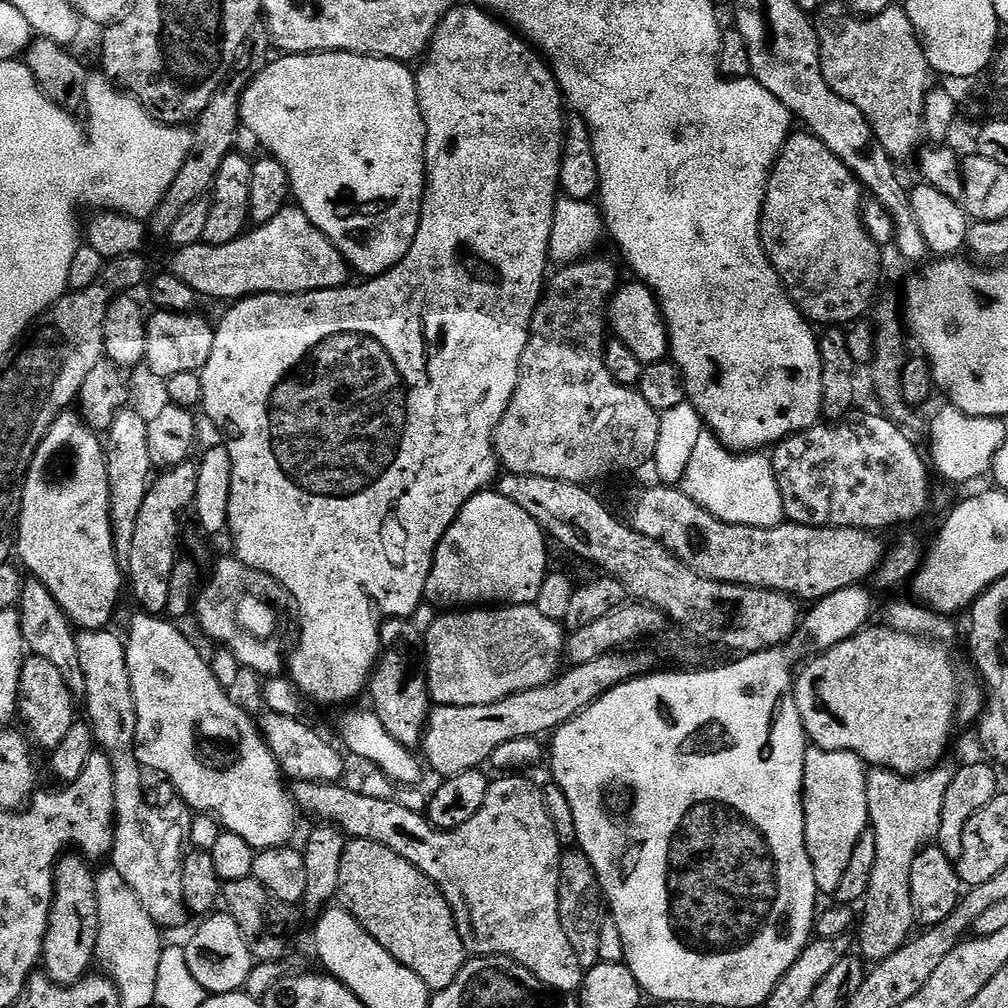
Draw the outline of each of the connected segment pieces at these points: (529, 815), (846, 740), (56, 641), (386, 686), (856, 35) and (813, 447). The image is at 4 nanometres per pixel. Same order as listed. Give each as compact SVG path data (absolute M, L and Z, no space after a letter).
M504 774L496 778L500 780L493 779L488 786L486 802L482 802L482 810L478 810L478 814L474 814L474 818L470 818L470 822L466 822L466 826L458 826L454 830L446 830L445 832L440 828L435 828L428 821L428 817L424 812L415 812L412 809L408 809L399 799L370 798L355 787L354 789L343 788L345 785L340 782L334 784L296 782L291 785L290 791L292 799L296 801L297 809L303 815L305 812L306 815L313 816L316 822L323 822L325 825L338 828L344 833L345 837L353 840L378 842L382 846L394 850L394 854L406 858L406 862L410 862L418 870L422 870L422 874L426 874L426 878L430 878L430 882L434 882L441 894L446 898L446 902L456 919L458 934L464 943L465 953L471 954L473 957L509 956L511 960L516 960L522 966L526 966L526 970L530 970L530 974L534 974L534 978L538 978L538 982L542 982L553 992L576 994L579 993L580 988L584 985L586 970L578 962L578 954L574 954L570 941L566 939L566 930L562 930L562 918L560 917L560 857L562 855L562 845L558 834L554 830L554 822L550 822L550 814L546 810L543 787L539 783L536 785L534 781L527 780L528 778L524 774Z
M865 627L856 636L852 636L846 642L834 646L828 652L813 655L813 660L799 669L794 680L792 693L798 706L798 714L802 718L804 735L815 747L831 752L852 752L864 761L865 765L872 768L887 768L889 772L896 772L899 776L911 778L922 776L934 768L941 767L944 755L948 752L948 743L952 740L952 731L956 728L956 715L960 712L960 672L952 661L952 656L947 652L943 643L935 640L925 640L923 636L911 636L905 632L895 632L890 627L880 628Z
M25 579L20 590L18 611L25 649L31 655L46 658L46 662L51 662L62 673L62 679L73 696L83 697L86 690L86 674L82 674L82 662L78 658L78 632L73 621L69 620L68 615L62 610L62 606L58 606L50 590L46 590L46 586L42 586L38 579Z
M396 648L381 655L366 689L372 695L370 710L386 726L386 730L402 746L416 750L424 739L424 727L428 725L428 714L434 705L428 694L428 669L425 661L412 652Z
M900 6L867 18L847 15L819 29L822 74L838 98L846 98L846 102L854 102L862 110L892 160L913 159L922 144L924 103L934 84L920 35Z
M853 411L835 423L821 422L805 432L796 432L771 449L772 469L782 494L784 515L791 523L815 528L861 528L879 533L880 528L908 524L927 514L932 504L932 480L928 477L930 468L925 457L924 460L920 457L919 450L904 433L907 431L887 415L860 411Z

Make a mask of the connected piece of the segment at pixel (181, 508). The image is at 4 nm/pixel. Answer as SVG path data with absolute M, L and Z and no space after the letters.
M192 462L179 464L161 471L153 479L146 494L146 502L142 502L138 527L134 534L134 546L126 562L126 580L130 585L130 592L132 588L137 602L140 603L141 613L158 617L165 615L169 581L178 559L176 547L180 544L180 519L187 508L189 511L195 505L197 490L197 465Z

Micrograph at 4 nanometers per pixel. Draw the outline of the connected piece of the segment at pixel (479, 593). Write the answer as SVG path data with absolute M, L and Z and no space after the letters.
M485 490L479 492L474 498L470 498L470 502L466 502L466 506L462 506L462 510L456 515L456 520L450 526L450 530L446 530L446 534L440 540L439 546L432 559L432 569L428 575L428 581L424 587L424 600L431 604L437 610L460 610L465 606L507 606L509 604L535 604L538 598L538 590L542 590L542 582L544 577L550 571L548 565L548 544L546 534L538 526L538 522L534 522L534 518L530 518L530 514L526 514L526 510L521 510L518 506L514 506L514 502L502 498L500 493L495 490Z

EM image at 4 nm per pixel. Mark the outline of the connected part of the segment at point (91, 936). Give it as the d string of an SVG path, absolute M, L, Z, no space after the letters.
M65 854L60 857L56 866L56 885L52 895L52 909L48 919L48 929L44 939L44 954L42 957L43 971L55 984L76 984L89 975L91 964L96 960L96 947L98 946L98 897L95 889L96 875L93 865L83 855Z

